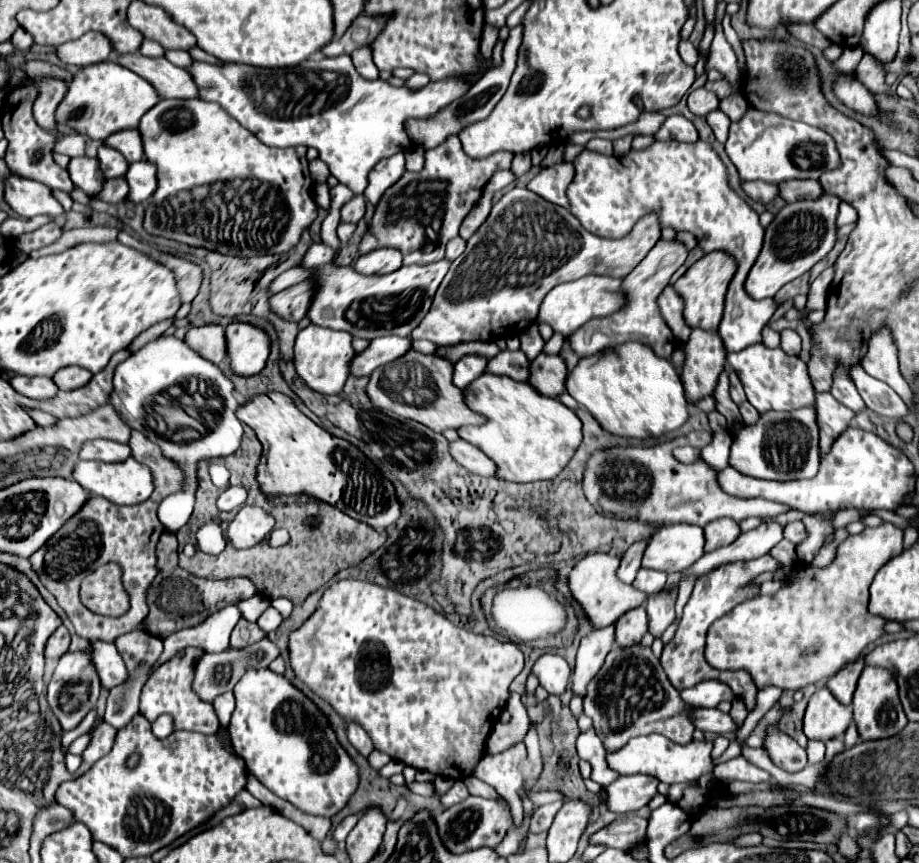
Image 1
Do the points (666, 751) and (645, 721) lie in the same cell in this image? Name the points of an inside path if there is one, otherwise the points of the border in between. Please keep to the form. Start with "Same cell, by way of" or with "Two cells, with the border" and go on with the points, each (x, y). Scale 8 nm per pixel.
Two cells, with the border (607, 752), (623, 748), (632, 738), (655, 733), (663, 734), (663, 737), (669, 738), (678, 744), (688, 744), (688, 742), (693, 740)

